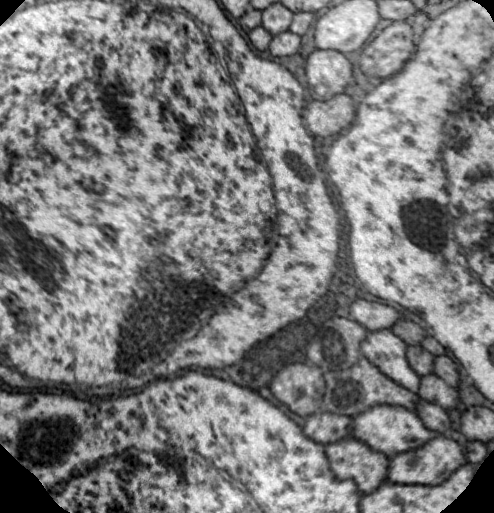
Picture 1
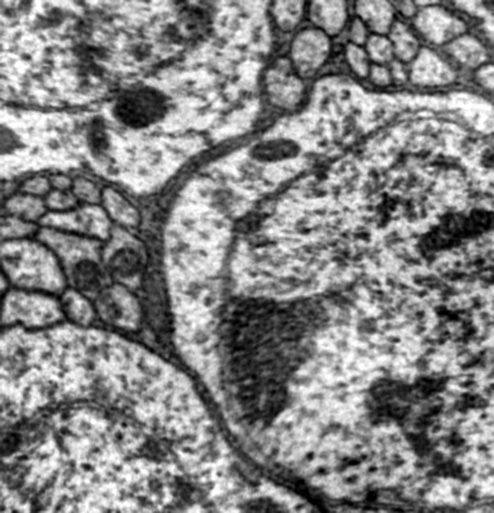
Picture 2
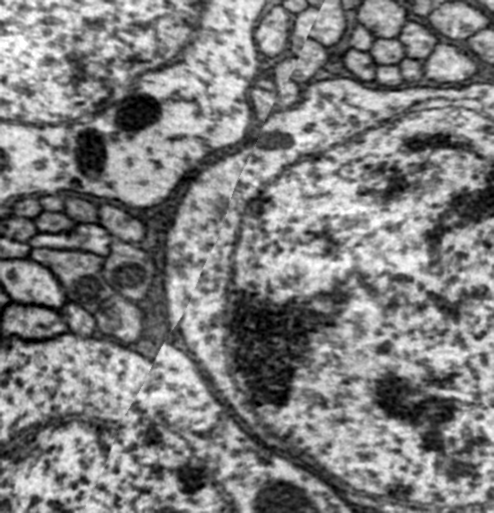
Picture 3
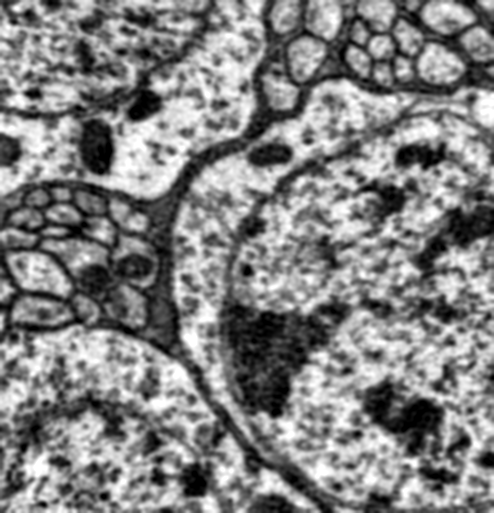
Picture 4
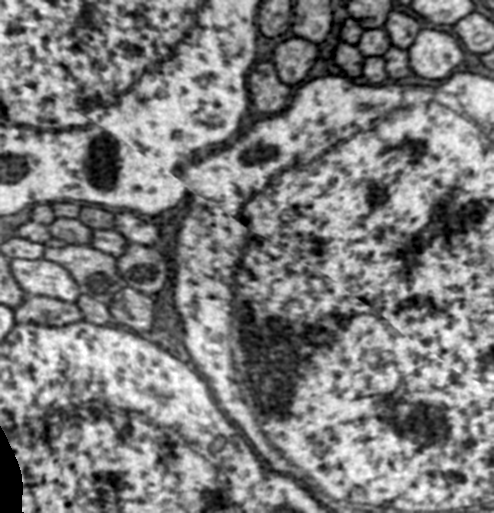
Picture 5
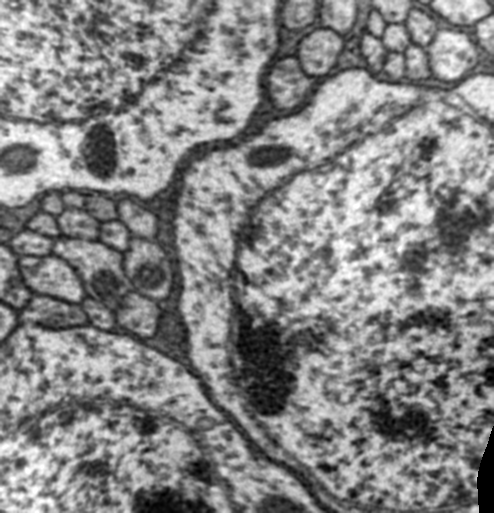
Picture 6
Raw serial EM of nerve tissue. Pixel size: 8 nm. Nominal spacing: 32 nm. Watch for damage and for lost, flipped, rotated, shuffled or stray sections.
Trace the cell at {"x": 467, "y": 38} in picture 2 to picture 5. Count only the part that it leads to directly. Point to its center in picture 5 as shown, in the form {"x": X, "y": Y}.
{"x": 481, "y": 36}

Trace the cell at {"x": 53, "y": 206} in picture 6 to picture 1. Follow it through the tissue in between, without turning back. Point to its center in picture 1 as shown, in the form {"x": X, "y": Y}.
{"x": 442, "y": 366}

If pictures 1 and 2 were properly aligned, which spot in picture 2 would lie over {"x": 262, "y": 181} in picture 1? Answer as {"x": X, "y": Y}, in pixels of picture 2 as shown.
{"x": 300, "y": 189}

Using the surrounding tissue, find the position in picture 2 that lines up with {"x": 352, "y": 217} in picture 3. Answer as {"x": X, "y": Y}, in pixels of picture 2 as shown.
{"x": 355, "y": 232}

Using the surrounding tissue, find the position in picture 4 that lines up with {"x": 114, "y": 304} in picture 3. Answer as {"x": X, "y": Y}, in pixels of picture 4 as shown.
{"x": 119, "y": 292}

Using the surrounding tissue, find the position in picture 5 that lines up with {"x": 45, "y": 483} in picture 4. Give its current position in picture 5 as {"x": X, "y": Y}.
{"x": 59, "y": 486}

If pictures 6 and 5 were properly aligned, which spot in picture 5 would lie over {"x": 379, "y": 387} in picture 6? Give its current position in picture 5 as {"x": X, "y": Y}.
{"x": 390, "y": 384}

